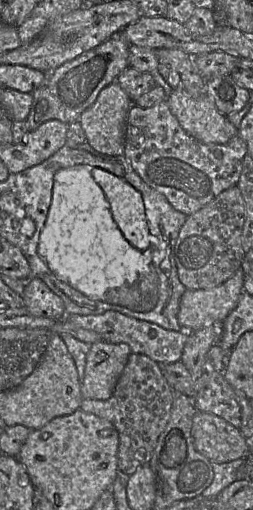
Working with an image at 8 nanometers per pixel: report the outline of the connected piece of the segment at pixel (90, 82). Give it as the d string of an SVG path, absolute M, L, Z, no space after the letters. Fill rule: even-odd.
M113 36L47 73L45 82L31 93L33 102L26 119L29 132L35 131L50 120L59 120L67 125L78 121L81 114L94 103L101 90L116 81L129 67L129 45L121 36Z

